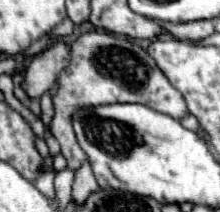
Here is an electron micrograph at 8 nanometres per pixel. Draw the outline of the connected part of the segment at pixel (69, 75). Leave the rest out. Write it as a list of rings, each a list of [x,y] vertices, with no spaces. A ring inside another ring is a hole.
[[[87,32],[81,34],[71,44],[71,62],[57,76],[57,94],[53,96],[53,118],[49,122],[49,130],[53,138],[59,142],[63,156],[71,170],[77,170],[85,160],[85,152],[77,144],[77,136],[73,132],[73,114],[81,108],[95,108],[115,102],[137,102],[145,104],[157,112],[169,114],[173,118],[181,118],[187,114],[185,100],[179,90],[171,86],[165,74],[157,68],[155,60],[147,50],[133,44],[125,36],[113,36],[105,32]]]

